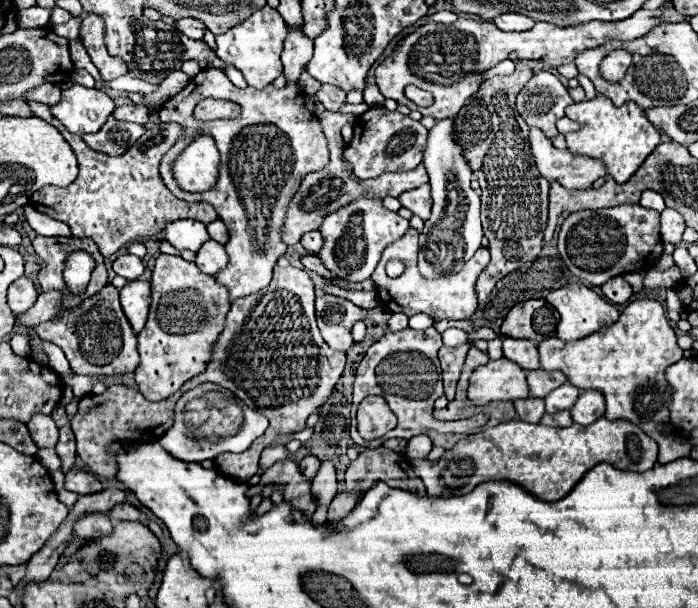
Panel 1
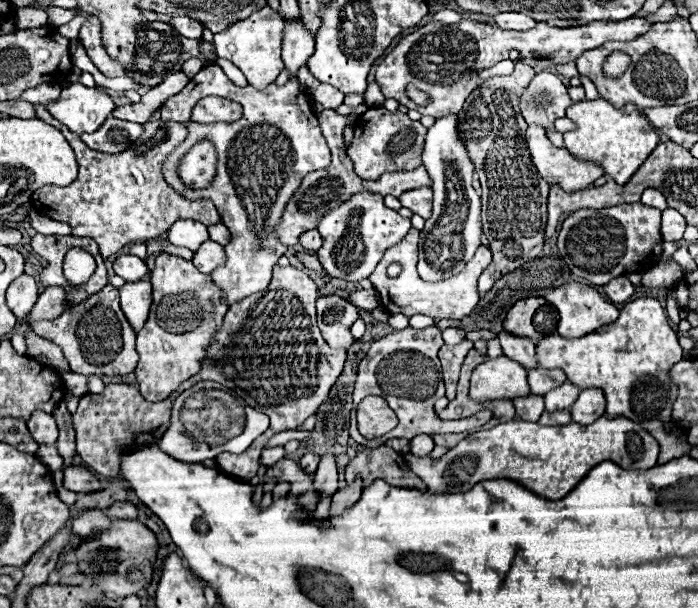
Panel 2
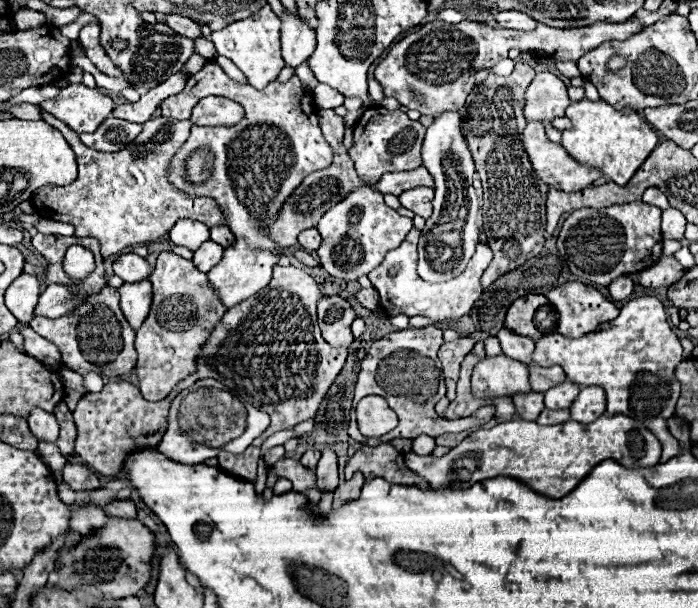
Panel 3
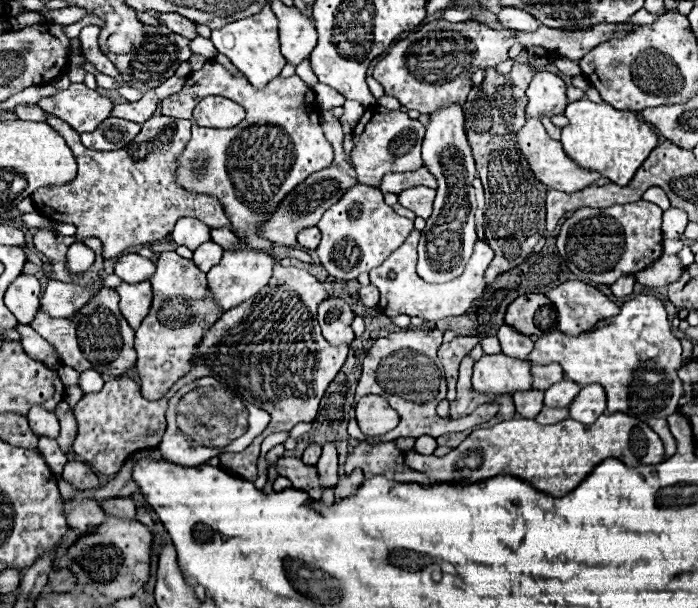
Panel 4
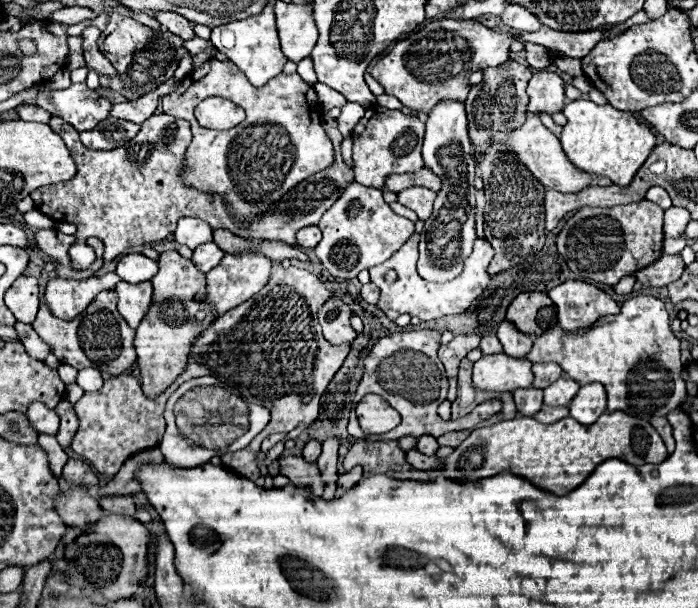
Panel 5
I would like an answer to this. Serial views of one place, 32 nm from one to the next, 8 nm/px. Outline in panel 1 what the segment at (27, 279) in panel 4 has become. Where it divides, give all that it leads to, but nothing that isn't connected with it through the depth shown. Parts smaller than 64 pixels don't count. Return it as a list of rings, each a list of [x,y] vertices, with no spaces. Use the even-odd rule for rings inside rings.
[[[20,278],[16,280],[10,288],[8,288],[8,306],[12,308],[14,314],[22,314],[26,312],[30,306],[34,306],[38,296],[38,290],[34,286],[34,282],[30,282],[28,278]]]

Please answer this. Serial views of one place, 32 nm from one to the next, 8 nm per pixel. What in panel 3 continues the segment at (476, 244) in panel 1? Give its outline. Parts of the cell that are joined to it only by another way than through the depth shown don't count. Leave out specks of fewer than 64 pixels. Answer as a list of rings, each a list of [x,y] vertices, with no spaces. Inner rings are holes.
[[[444,112],[442,116],[434,118],[434,124],[428,126],[424,138],[422,160],[428,172],[432,172],[436,196],[434,212],[426,220],[418,244],[418,274],[426,282],[442,282],[458,276],[466,268],[476,244],[480,242],[480,226],[476,222],[480,204],[472,188],[474,162],[460,132],[458,112]]]

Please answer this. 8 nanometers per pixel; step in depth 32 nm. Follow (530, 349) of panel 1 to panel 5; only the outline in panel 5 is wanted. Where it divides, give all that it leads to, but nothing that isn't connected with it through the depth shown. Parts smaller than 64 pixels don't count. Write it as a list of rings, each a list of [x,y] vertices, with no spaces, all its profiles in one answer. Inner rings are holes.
[[[502,322],[496,336],[504,348],[504,354],[508,354],[508,356],[526,356],[532,348],[532,338],[528,334],[520,332],[510,322]]]

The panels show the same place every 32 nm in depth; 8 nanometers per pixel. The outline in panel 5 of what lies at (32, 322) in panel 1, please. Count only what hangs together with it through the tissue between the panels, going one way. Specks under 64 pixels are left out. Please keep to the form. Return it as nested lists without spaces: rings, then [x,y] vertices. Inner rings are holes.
[[[114,272],[88,278],[84,282],[50,280],[46,286],[46,294],[44,294],[46,306],[56,318],[72,320],[92,302],[92,296],[96,296],[102,290],[112,290],[118,282],[120,278]]]

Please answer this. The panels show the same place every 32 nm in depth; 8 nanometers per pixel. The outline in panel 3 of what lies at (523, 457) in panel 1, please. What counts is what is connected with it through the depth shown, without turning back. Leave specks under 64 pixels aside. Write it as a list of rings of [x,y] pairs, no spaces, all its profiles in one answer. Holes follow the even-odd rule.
[[[600,416],[592,424],[566,422],[556,426],[540,426],[528,420],[510,420],[496,424],[490,430],[472,432],[456,448],[442,458],[404,454],[406,466],[424,476],[432,490],[450,488],[466,490],[488,478],[516,478],[534,492],[548,498],[564,498],[572,492],[586,474],[604,460],[616,460],[624,468],[646,468],[658,464],[662,446],[656,436],[642,426],[642,422],[628,416]]]

